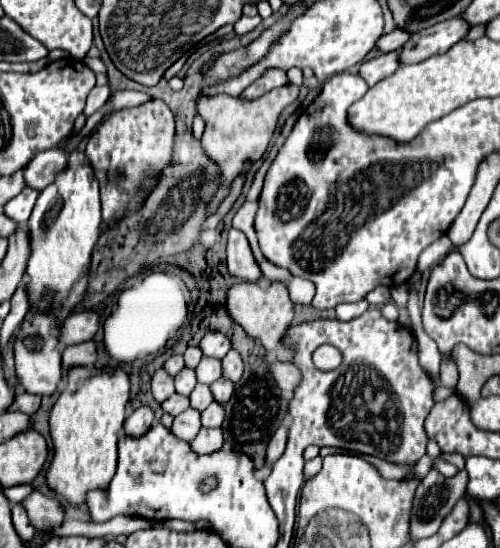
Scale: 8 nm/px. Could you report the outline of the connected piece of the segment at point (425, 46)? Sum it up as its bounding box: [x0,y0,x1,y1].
[399,18,469,64]

